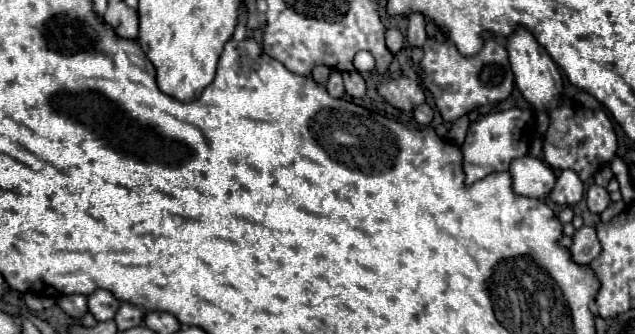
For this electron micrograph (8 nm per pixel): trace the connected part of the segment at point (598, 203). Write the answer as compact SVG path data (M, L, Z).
M596 184L588 188L588 192L586 192L586 202L588 202L590 212L594 212L594 214L602 214L602 212L612 204L610 194L606 192L606 188L596 186Z

